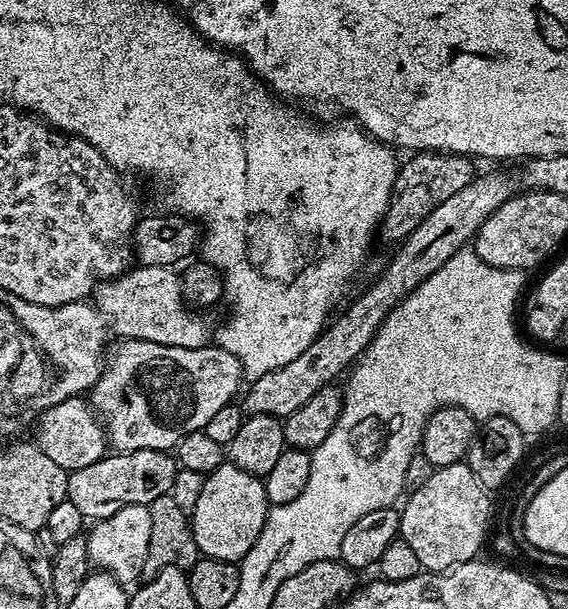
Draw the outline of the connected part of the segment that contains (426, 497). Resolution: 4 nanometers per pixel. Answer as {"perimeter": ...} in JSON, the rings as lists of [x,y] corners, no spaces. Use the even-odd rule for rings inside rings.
{"perimeter":[[[469,462],[453,463],[447,467],[437,468],[424,485],[413,488],[405,500],[406,508],[401,508],[402,525],[400,537],[408,545],[412,545],[412,550],[416,552],[416,557],[420,557],[420,565],[430,573],[445,573],[458,566],[459,563],[468,563],[475,558],[474,555],[488,539],[488,529],[490,523],[490,499],[487,488],[482,486],[482,482],[472,473]]]}

